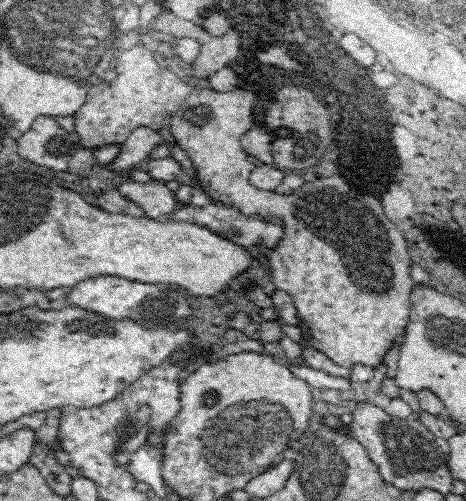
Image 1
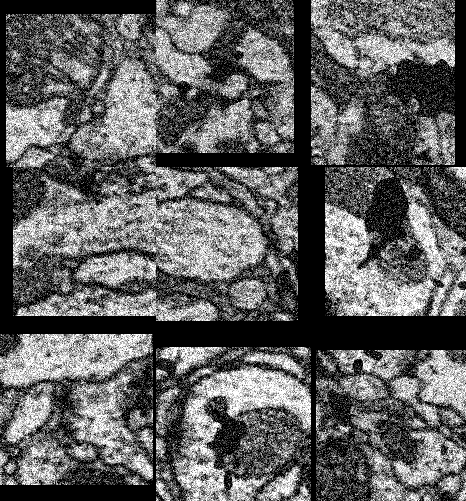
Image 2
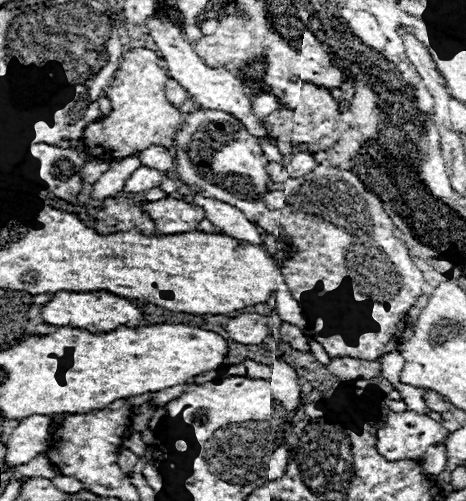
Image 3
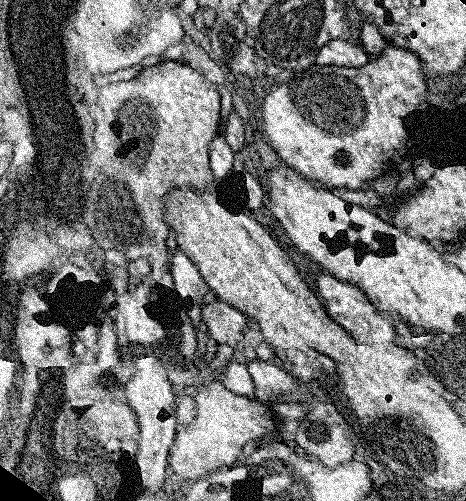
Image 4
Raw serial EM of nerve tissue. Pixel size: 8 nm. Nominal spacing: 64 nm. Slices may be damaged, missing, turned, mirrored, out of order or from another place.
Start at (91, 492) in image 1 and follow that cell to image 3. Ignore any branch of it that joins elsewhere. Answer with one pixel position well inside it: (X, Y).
(71, 485)

